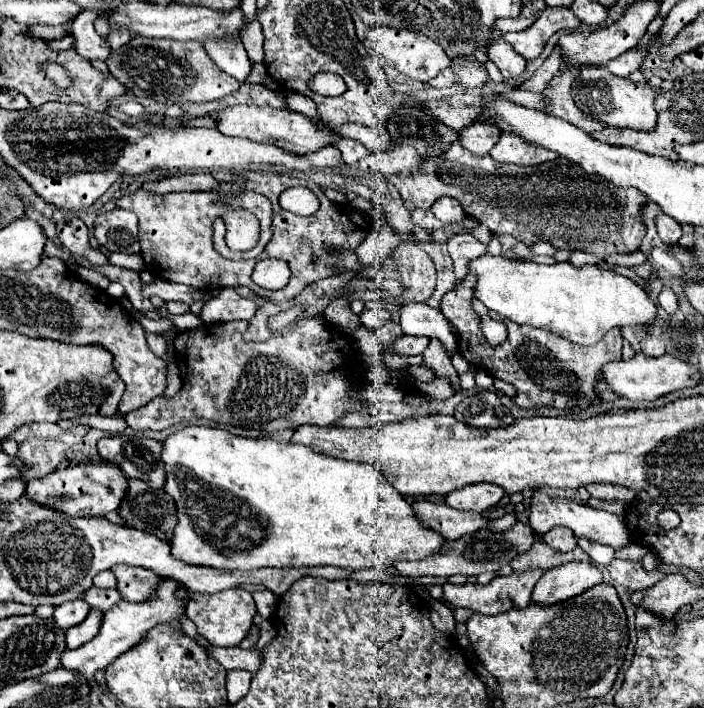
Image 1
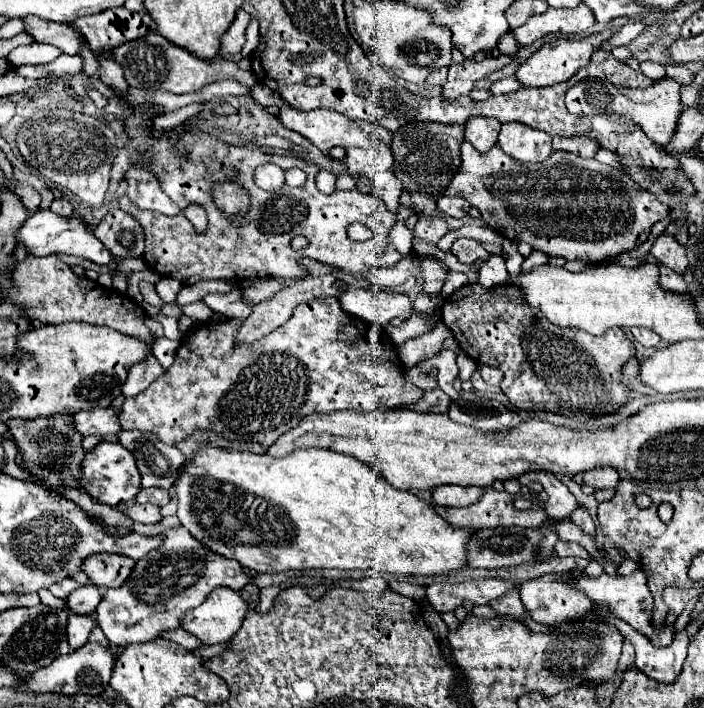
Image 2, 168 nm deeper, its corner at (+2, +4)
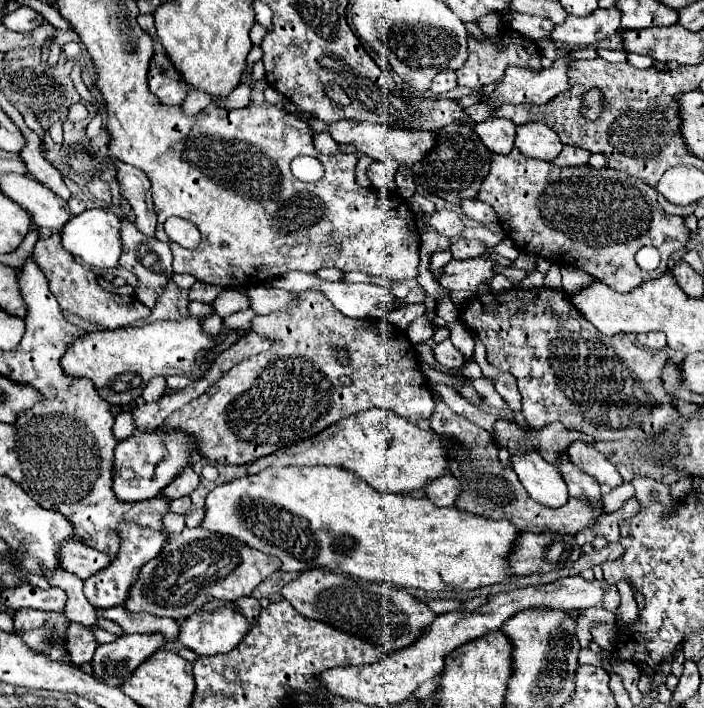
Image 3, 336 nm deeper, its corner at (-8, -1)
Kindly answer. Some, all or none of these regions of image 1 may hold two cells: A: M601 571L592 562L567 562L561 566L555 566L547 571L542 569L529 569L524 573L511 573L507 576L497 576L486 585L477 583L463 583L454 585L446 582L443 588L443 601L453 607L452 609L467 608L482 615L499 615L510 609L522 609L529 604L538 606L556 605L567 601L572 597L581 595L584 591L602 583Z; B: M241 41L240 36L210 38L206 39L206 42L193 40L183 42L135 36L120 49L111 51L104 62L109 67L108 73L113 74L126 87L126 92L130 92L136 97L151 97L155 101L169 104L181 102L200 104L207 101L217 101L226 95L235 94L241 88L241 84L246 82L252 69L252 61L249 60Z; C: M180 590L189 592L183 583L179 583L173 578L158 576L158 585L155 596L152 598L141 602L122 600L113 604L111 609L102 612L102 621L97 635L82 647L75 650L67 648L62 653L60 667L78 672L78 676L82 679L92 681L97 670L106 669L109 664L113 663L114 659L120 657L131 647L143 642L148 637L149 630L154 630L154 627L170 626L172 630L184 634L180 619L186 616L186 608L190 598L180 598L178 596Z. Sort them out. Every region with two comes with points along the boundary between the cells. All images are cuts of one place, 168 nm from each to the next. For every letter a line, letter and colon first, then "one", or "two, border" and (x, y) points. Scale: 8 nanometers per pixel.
A: two, border (543, 571), (530, 592), (531, 603)
B: two, border (204, 42), (204, 48), (212, 60), (241, 83)
C: one

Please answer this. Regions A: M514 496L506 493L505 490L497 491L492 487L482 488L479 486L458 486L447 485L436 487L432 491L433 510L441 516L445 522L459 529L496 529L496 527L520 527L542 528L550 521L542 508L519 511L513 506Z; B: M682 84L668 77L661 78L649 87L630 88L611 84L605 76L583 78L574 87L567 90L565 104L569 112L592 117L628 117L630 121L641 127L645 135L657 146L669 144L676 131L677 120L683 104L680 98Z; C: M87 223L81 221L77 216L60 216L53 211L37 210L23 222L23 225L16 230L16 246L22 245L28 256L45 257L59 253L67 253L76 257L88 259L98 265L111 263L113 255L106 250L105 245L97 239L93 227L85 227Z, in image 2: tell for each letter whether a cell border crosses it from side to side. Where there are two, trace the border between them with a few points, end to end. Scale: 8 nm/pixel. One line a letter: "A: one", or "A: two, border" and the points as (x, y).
A: two, border (485, 488), (483, 494), (476, 502), (466, 506), (450, 507), (434, 504)
B: one
C: one

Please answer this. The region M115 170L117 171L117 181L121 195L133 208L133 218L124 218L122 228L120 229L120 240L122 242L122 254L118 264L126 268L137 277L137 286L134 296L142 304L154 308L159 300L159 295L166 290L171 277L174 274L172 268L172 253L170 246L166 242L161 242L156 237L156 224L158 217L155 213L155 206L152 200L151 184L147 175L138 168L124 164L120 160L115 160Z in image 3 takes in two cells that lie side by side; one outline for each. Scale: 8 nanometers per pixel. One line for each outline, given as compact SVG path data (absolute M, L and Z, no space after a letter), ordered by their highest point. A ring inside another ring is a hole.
M115 160L113 164L117 171L120 193L133 208L135 226L143 235L156 237L158 217L152 200L150 180L143 171L120 160Z
M124 218L122 220L122 228L120 229L120 240L122 242L122 254L118 264L122 268L126 268L137 277L137 286L135 287L134 296L140 300L142 304L154 308L159 300L159 295L166 290L171 277L174 274L172 268L172 253L170 246L166 242L161 242L157 237L150 238L143 235L135 226L133 218Z

